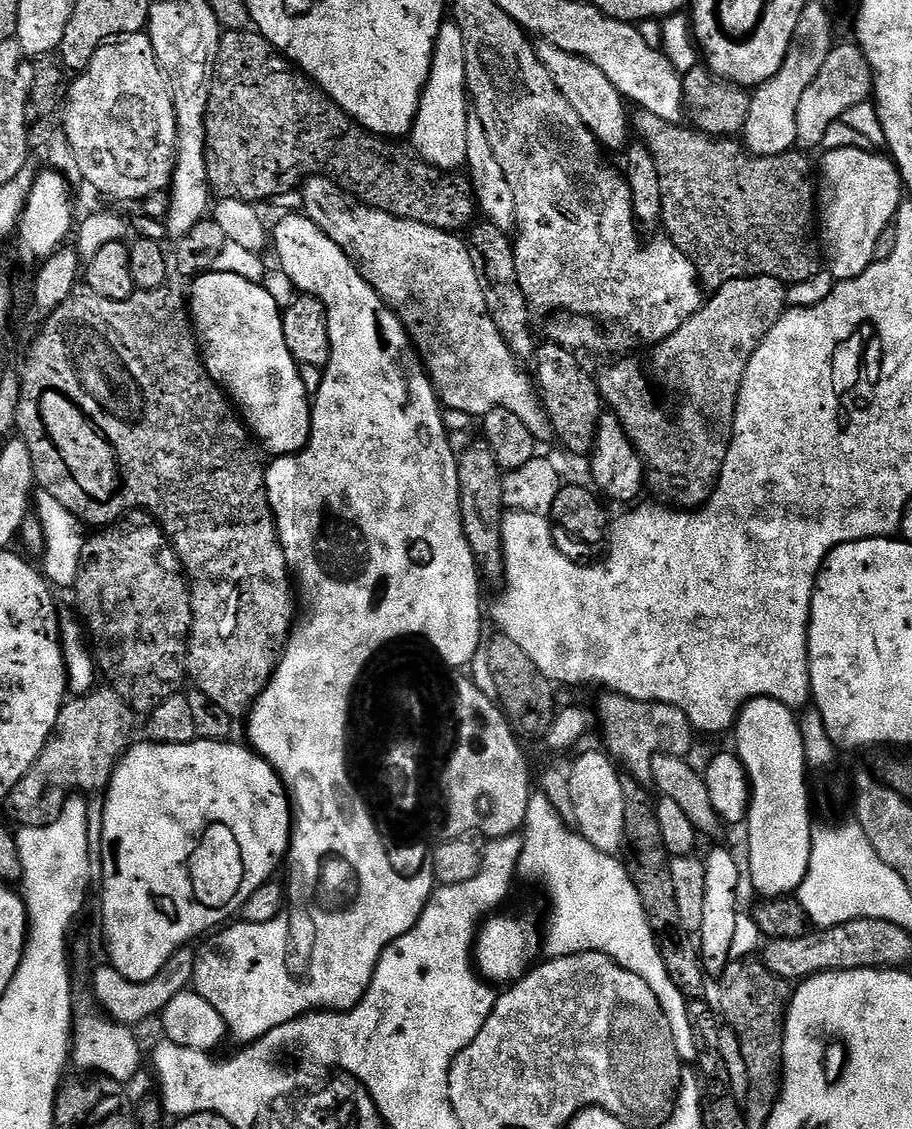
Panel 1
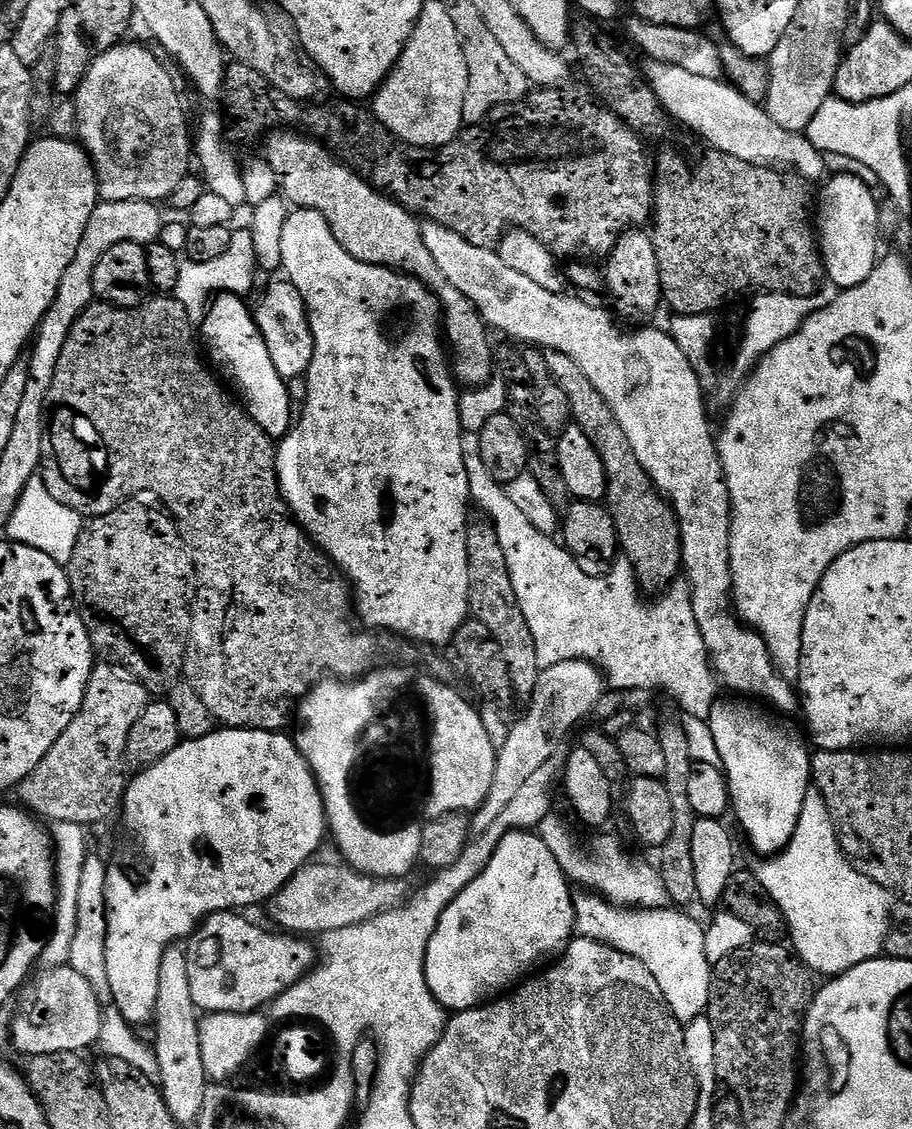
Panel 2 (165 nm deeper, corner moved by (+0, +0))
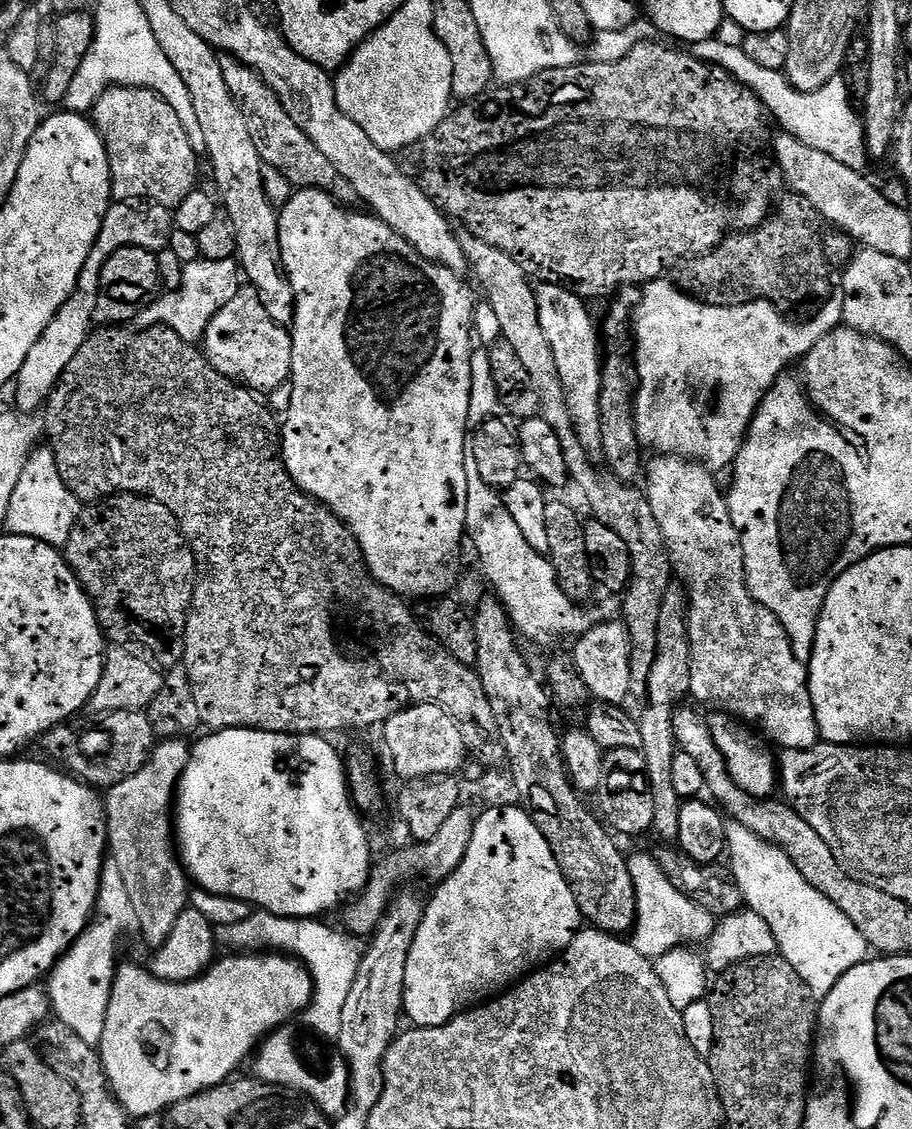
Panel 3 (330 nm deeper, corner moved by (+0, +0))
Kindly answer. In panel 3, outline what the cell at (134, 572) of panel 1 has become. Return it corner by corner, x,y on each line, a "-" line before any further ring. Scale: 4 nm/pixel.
117,494
81,507
74,530
62,545
62,555
88,595
101,630
113,645
139,646
164,670
183,661
188,611
196,592
196,556
174,514
162,502
148,496

